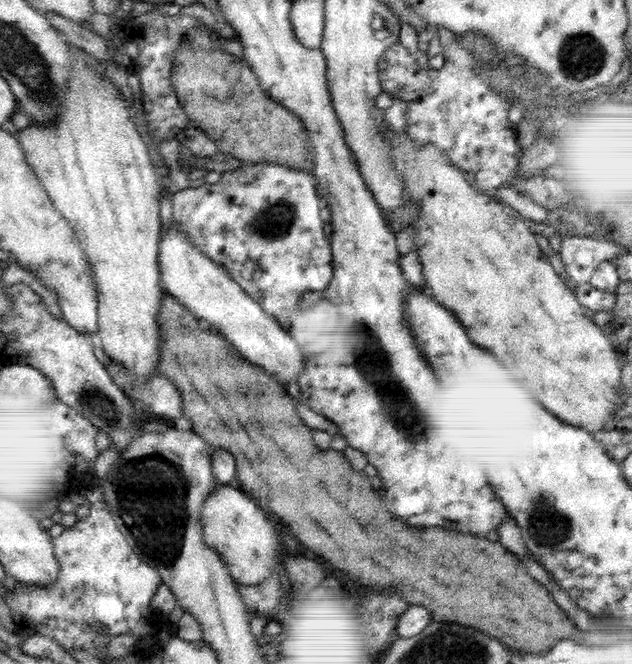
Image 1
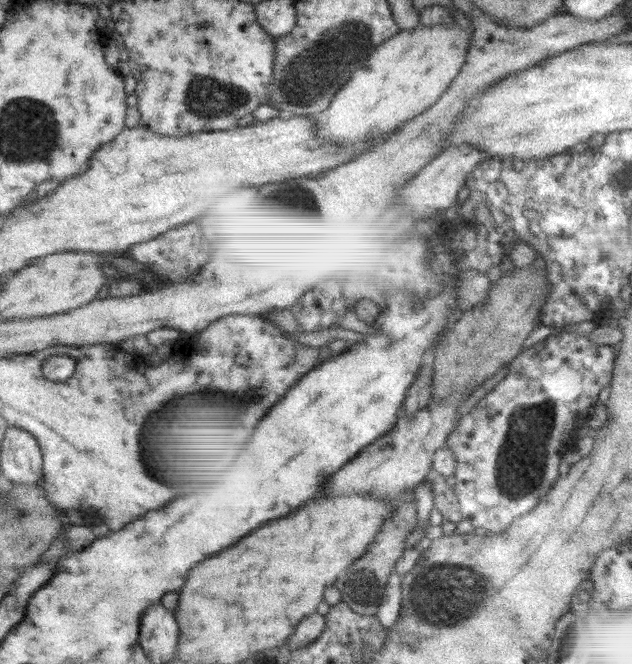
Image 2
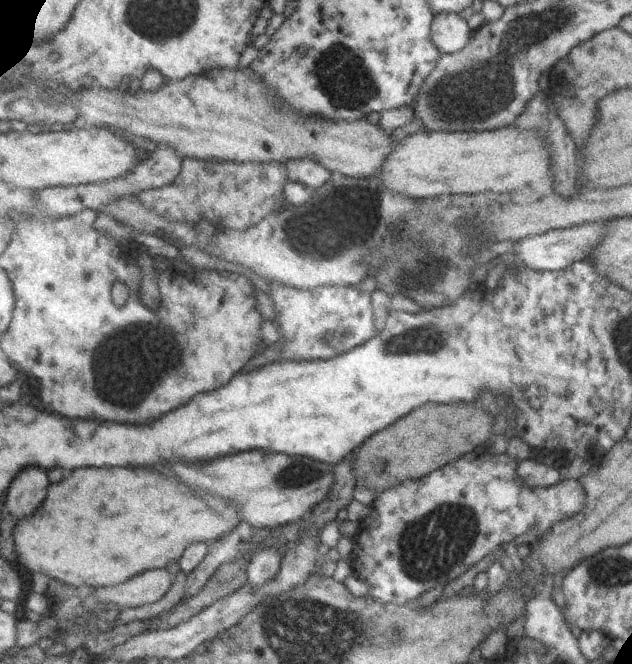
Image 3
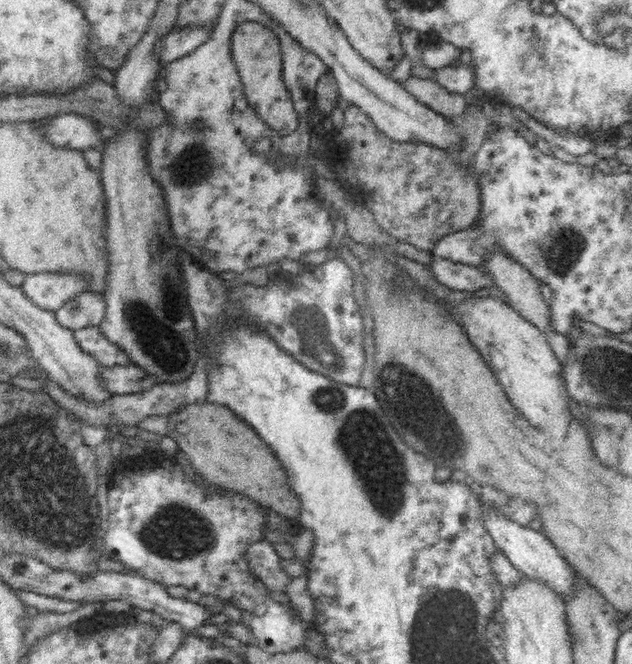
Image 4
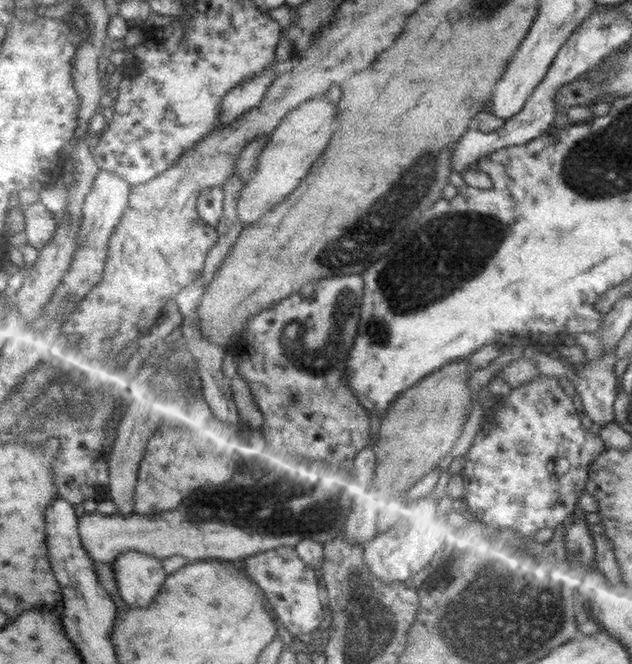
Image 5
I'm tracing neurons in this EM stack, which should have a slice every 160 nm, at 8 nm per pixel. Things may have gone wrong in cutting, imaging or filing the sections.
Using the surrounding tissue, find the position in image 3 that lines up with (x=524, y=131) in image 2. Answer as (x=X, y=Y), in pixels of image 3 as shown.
(x=597, y=263)

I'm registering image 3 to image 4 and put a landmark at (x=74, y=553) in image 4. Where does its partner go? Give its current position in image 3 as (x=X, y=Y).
(x=414, y=645)

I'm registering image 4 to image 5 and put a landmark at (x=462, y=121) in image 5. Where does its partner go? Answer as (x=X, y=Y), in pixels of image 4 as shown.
(x=509, y=502)

